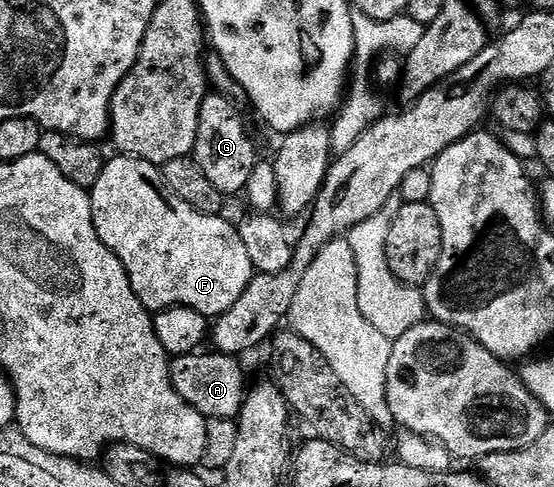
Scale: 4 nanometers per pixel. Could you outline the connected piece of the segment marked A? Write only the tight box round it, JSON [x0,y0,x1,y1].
[170,353,246,420]

